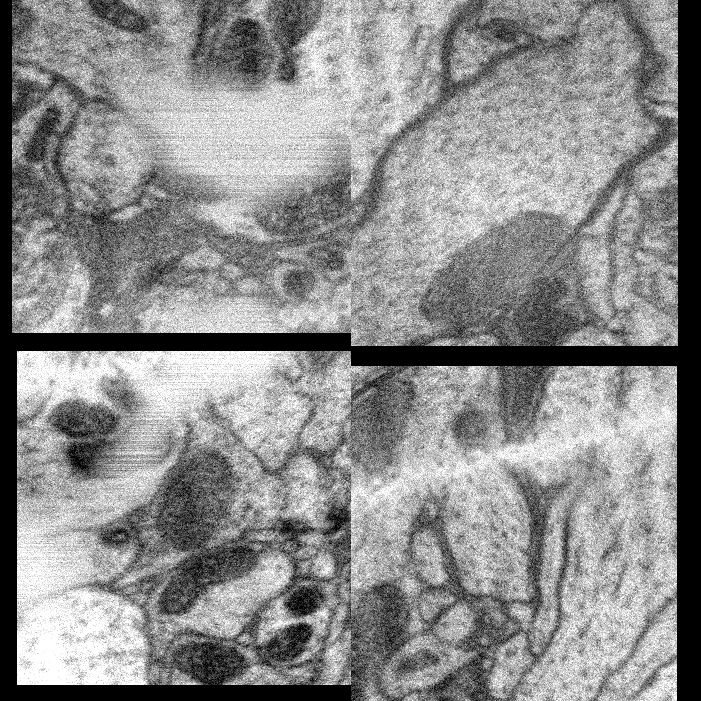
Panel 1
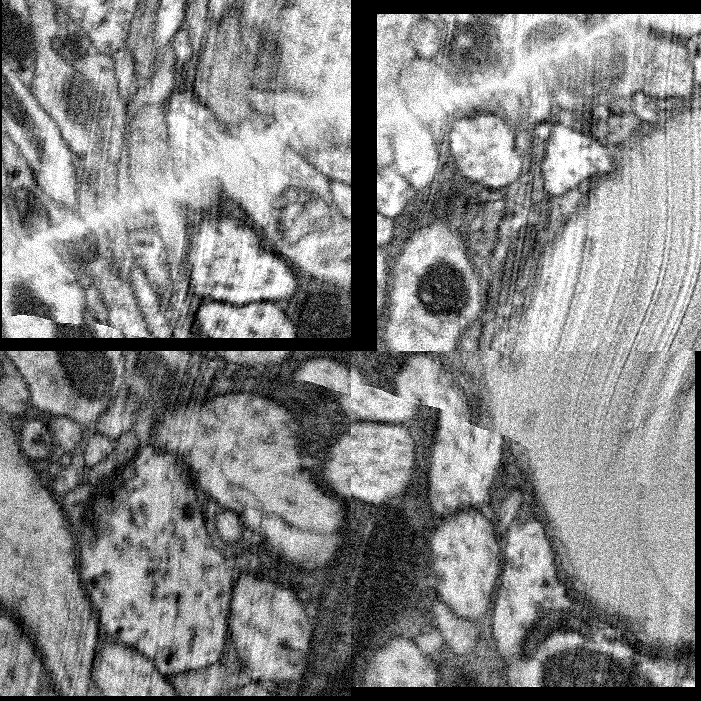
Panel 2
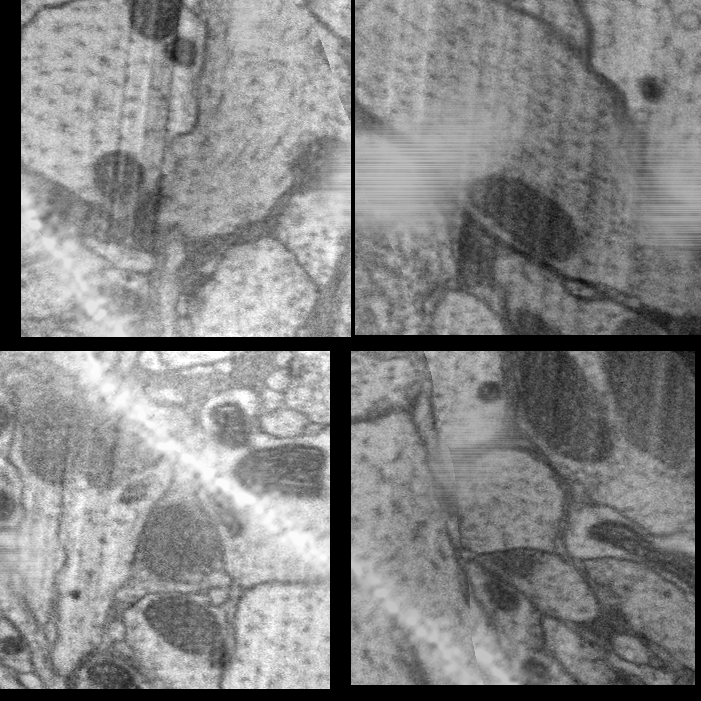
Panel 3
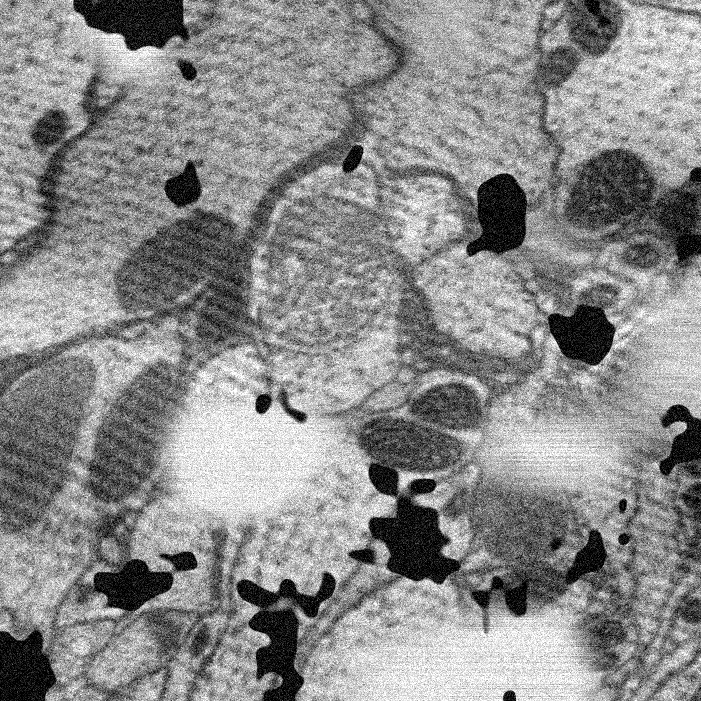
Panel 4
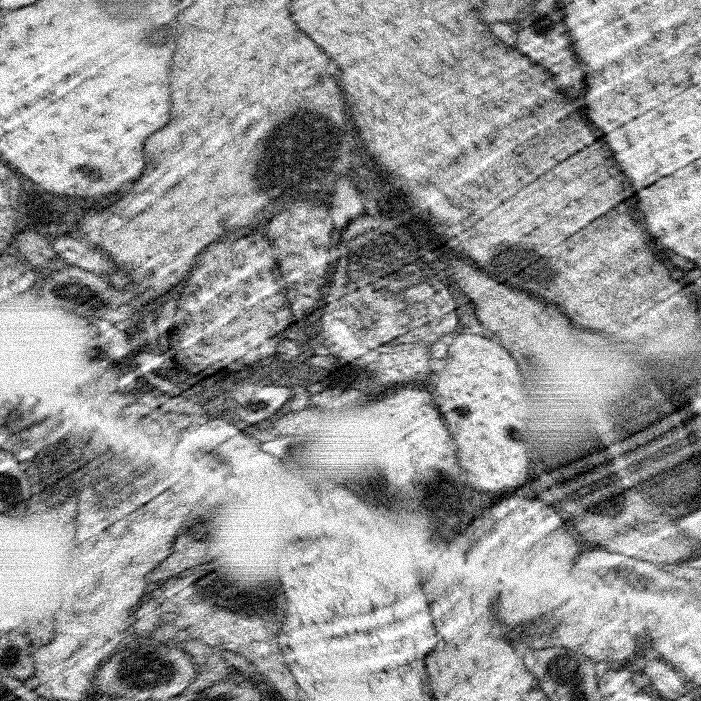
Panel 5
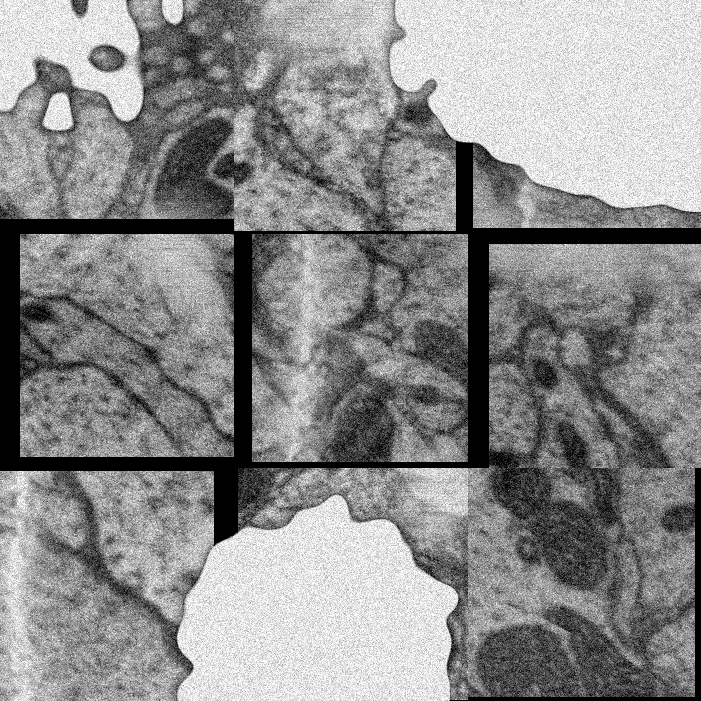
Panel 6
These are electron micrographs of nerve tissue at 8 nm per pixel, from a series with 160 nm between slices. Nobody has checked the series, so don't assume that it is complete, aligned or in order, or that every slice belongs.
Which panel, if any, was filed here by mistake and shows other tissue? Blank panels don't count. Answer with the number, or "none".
2

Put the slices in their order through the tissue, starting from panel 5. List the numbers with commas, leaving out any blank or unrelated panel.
5, 3, 4, 1, 6

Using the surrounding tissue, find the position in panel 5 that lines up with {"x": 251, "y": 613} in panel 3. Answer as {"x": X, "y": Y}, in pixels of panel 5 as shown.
{"x": 288, "y": 569}

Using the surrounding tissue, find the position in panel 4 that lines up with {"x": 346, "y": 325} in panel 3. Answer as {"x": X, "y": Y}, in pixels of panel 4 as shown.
{"x": 370, "y": 319}

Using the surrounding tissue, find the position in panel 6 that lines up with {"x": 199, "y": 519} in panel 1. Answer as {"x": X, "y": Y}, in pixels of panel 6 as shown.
{"x": 409, "y": 524}

